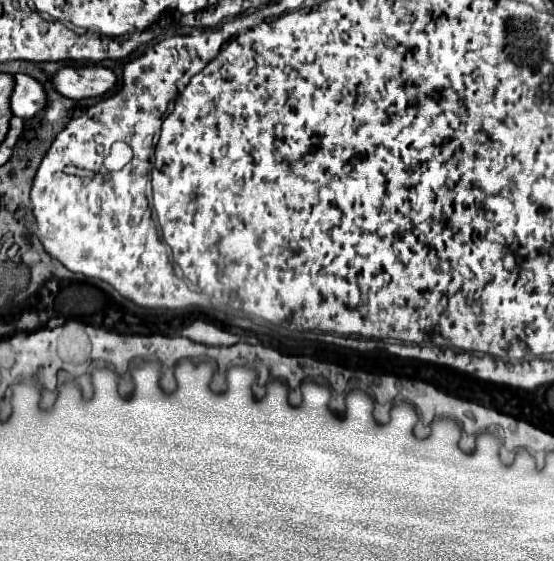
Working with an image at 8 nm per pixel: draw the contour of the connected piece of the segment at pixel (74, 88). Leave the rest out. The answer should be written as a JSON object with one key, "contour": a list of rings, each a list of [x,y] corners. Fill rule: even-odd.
{"contour":[[[66,66],[54,74],[54,88],[66,98],[96,98],[116,86],[118,78],[104,66]]]}

